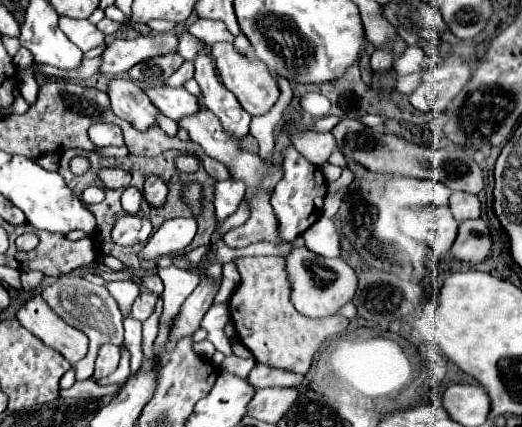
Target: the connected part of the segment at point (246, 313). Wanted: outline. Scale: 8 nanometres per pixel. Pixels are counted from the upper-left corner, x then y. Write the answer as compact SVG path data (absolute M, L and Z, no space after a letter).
M245 256L237 260L237 268L241 274L241 284L231 296L231 318L237 326L241 342L249 350L253 350L257 362L305 374L311 368L313 356L317 354L321 344L329 336L341 334L349 326L349 320L339 314L317 320L307 318L293 308L291 284L283 258Z

